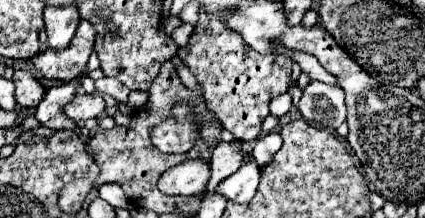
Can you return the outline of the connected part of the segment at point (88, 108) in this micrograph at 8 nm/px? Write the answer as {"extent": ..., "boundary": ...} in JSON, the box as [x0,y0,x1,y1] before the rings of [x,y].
{"extent":[65,94,105,122],"boundary":[[[77,94],[67,106],[65,114],[73,122],[83,122],[89,118],[99,118],[105,112],[105,100],[101,96],[91,94]]]}

